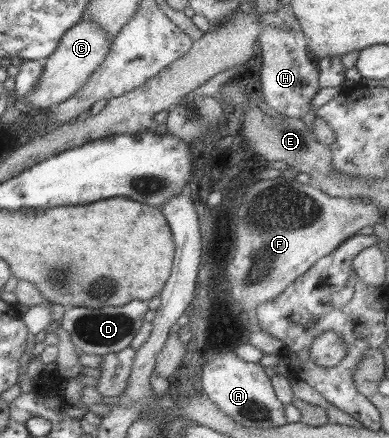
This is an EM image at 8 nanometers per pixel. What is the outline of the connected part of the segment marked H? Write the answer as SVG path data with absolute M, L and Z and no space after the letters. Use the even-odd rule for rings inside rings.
M263 26L258 41L262 52L260 86L267 106L289 118L303 118L310 110L309 102L320 89L319 71L305 50L308 38L299 29Z

